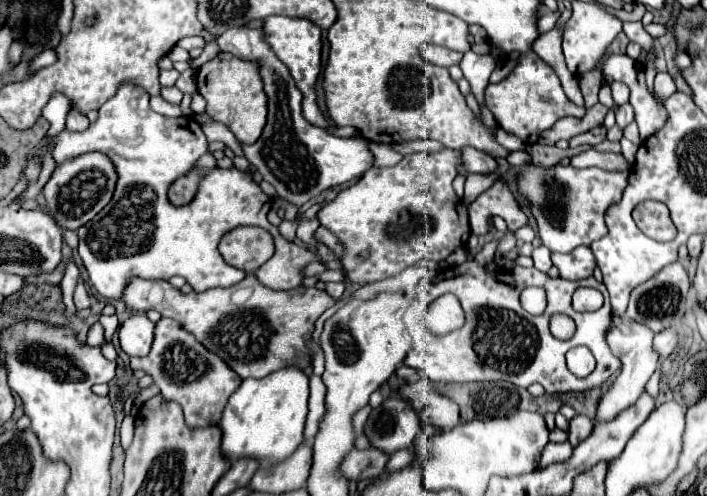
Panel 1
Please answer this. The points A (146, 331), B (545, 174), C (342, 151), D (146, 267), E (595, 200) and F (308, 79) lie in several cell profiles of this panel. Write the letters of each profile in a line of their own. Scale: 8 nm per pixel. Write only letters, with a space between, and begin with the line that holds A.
A
B E
C
D
F

